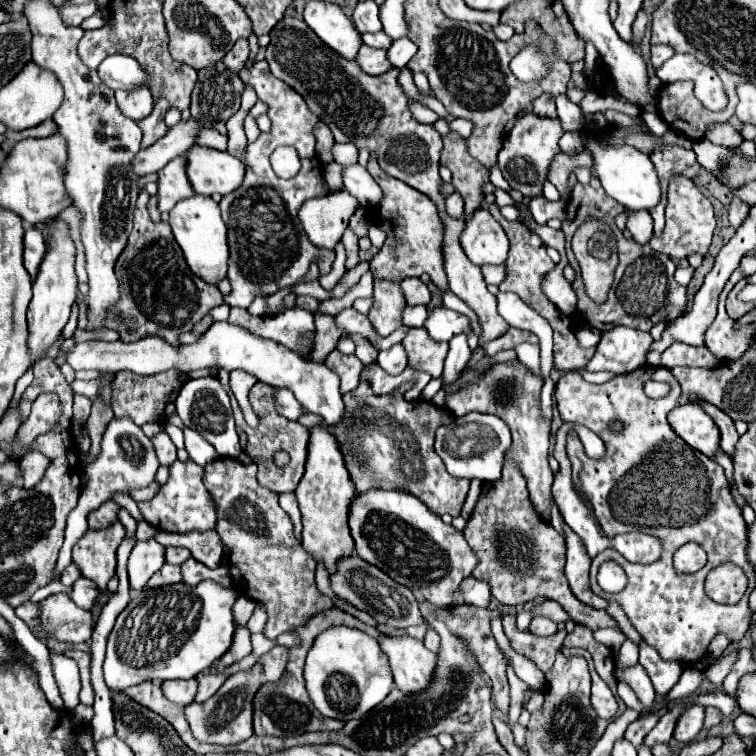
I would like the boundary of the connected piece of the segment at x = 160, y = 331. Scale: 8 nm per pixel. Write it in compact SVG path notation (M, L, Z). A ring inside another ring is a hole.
M140 190L134 210L134 230L128 238L126 248L116 260L116 276L120 280L120 302L110 307L104 326L120 332L120 340L124 342L136 342L146 336L160 336L170 340L170 344L178 344L176 334L190 332L192 326L204 314L208 314L212 308L224 302L224 296L216 286L206 284L188 270L182 250L172 236L170 224L168 222L154 224L146 206L148 206L148 192ZM119 315L138 320L138 330L128 332L120 324L117 318Z

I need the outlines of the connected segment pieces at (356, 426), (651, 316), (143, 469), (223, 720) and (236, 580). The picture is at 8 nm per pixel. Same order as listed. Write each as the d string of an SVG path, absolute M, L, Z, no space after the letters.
M360 382L360 386L344 394L342 400L344 418L340 424L328 426L328 432L338 440L346 470L358 494L374 488L404 490L416 498L422 496L422 502L434 514L460 516L470 482L450 476L448 470L444 470L442 458L434 452L434 432L438 426L454 420L452 412L428 402L406 402L400 393L378 396L368 382Z
M614 228L614 234L618 236L618 252L620 252L620 264L616 268L616 274L622 274L622 280L616 280L616 284L610 290L606 304L594 304L584 292L582 276L576 272L576 280L572 282L572 288L578 296L576 312L584 318L584 322L592 328L598 328L600 332L606 332L614 326L630 326L636 330L650 330L660 320L676 320L680 314L684 314L688 296L686 286L680 286L674 280L676 264L672 258L658 254L646 244L638 244L634 240L626 240L620 230Z
M114 416L108 426L106 426L106 432L104 432L104 438L102 438L102 450L98 454L98 458L94 462L90 462L86 468L84 468L84 486L82 486L82 494L80 494L80 500L78 500L78 506L70 512L68 516L68 526L66 526L66 538L64 538L64 546L60 550L60 558L56 562L56 570L54 570L54 576L58 578L60 572L64 570L64 566L68 566L72 562L70 558L70 550L72 546L76 544L76 540L88 530L86 526L86 516L88 512L96 510L100 506L100 498L108 498L116 492L124 492L124 494L130 494L132 490L138 490L138 488L144 488L148 484L154 482L154 476L156 476L156 470L158 470L160 462L156 458L156 450L152 450L152 442L150 438L142 432L140 426L136 426L132 422L132 418L128 416Z
M276 644L270 652L260 656L258 662L250 670L232 674L212 698L208 698L202 704L196 704L196 702L188 704L184 708L184 712L186 712L186 720L192 728L194 738L200 742L222 744L222 746L238 744L238 742L250 738L254 734L252 732L252 700L254 700L254 694L258 692L258 688L262 684L278 682L286 670L286 662L288 662L288 648Z
M216 458L214 462L206 464L206 474L204 474L204 486L208 492L216 498L218 504L218 536L222 544L230 548L230 574L232 574L232 586L238 594L260 602L266 608L268 622L262 630L262 634L270 640L276 640L282 632L296 630L308 622L308 618L314 618L316 614L330 610L334 602L318 592L316 582L314 582L314 570L316 562L304 552L302 544L294 536L294 526L290 516L280 508L278 504L278 494L264 490L258 480L256 480L256 464L240 464L234 458Z

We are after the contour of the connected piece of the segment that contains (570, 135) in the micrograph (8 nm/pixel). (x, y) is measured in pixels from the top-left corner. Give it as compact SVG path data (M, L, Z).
M566 132L559 141L562 152L566 154L578 154L584 149L579 132Z

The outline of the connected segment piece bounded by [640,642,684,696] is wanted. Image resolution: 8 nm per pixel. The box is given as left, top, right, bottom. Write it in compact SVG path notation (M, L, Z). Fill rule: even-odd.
M640 642L640 664L648 672L658 696L666 696L670 688L678 682L684 666L680 662L664 660L652 646Z

